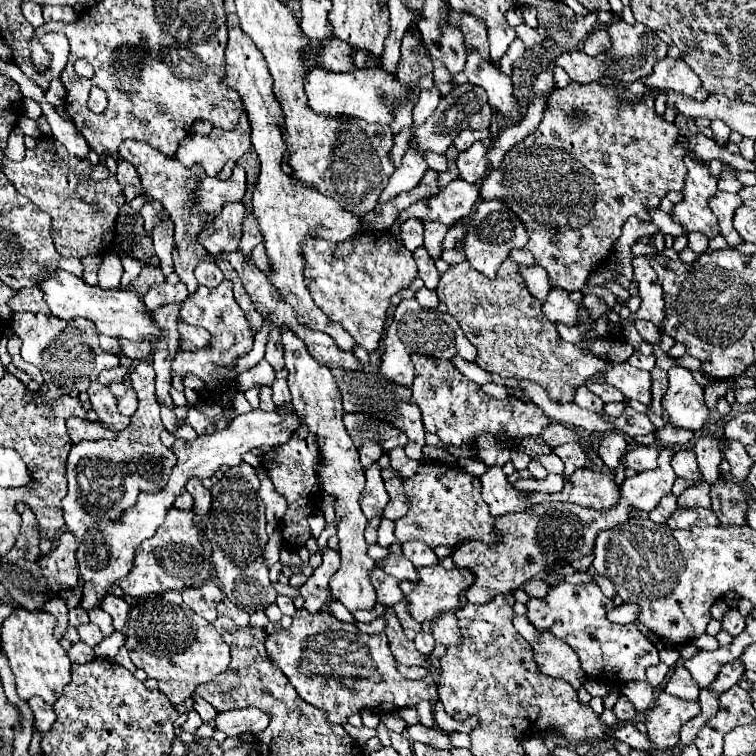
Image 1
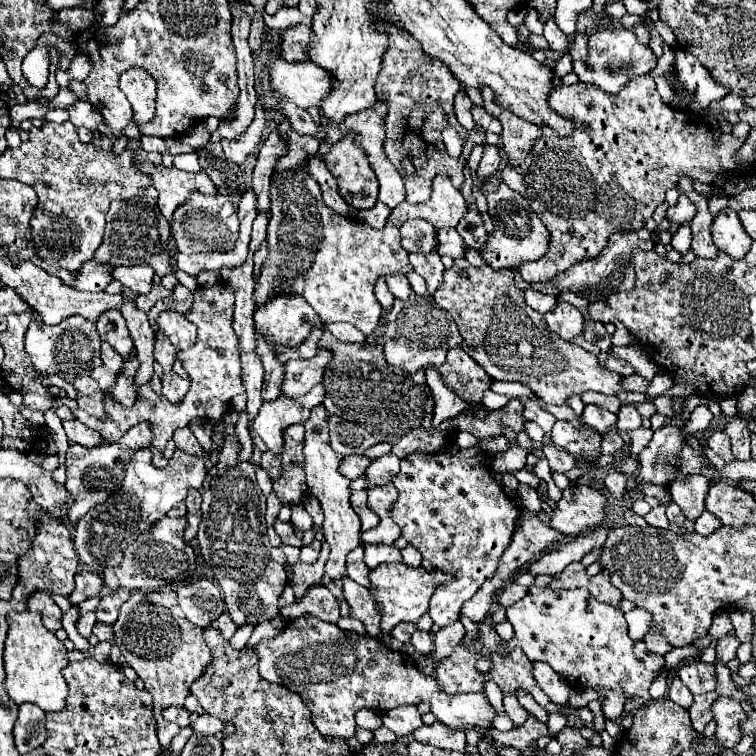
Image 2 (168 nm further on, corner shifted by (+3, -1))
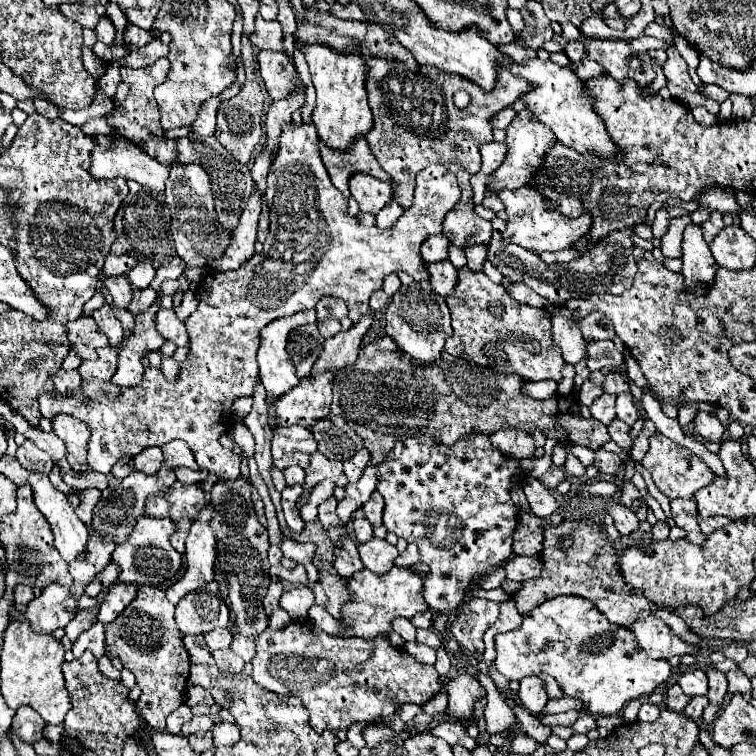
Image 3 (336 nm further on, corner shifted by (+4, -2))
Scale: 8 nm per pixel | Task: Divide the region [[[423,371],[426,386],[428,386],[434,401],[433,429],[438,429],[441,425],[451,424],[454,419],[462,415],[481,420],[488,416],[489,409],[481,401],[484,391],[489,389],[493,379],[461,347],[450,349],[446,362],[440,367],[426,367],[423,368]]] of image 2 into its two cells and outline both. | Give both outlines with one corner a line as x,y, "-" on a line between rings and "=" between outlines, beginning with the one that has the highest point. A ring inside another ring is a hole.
461,347
450,349
446,362
437,370
446,384
467,402
481,403
484,391
493,380
=
423,368
426,386
428,386
433,401
432,428
451,424
459,416
471,416
483,420
488,416
489,409
483,403
467,402
446,384
437,368

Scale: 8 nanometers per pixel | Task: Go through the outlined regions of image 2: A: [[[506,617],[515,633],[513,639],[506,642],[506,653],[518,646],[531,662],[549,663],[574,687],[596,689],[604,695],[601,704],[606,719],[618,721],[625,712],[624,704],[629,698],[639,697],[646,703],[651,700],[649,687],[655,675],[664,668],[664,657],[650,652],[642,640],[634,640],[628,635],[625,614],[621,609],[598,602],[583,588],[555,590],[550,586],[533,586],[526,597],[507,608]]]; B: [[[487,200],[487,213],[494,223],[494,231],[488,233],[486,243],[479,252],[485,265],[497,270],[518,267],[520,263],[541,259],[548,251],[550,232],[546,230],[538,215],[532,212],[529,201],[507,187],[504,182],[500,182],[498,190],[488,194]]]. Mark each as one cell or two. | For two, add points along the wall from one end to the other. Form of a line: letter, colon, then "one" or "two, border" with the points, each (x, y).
A: one
B: one

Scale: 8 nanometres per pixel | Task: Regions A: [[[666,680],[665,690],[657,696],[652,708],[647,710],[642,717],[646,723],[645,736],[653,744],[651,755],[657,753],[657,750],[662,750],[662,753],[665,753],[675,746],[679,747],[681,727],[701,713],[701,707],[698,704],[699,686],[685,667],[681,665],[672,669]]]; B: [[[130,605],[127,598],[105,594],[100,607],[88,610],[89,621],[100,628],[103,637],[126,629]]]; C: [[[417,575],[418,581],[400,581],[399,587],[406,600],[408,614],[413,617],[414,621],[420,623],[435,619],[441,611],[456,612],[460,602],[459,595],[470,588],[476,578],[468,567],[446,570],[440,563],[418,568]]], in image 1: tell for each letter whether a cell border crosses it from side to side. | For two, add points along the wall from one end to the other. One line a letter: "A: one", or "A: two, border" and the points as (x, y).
A: two, border (663, 691), (673, 696), (697, 702)
B: two, border (100, 606), (109, 615), (112, 626), (117, 631)
C: one

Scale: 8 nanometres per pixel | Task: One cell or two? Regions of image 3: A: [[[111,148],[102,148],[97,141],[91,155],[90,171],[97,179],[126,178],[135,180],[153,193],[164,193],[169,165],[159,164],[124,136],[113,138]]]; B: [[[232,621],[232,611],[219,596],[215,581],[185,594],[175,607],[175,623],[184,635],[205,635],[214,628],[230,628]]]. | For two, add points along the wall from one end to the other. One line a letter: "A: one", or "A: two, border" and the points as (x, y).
A: one
B: one

